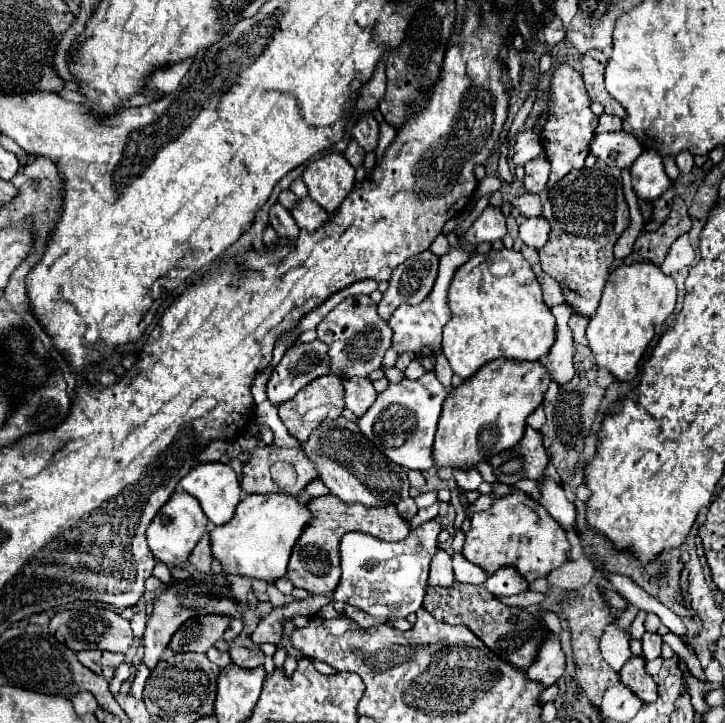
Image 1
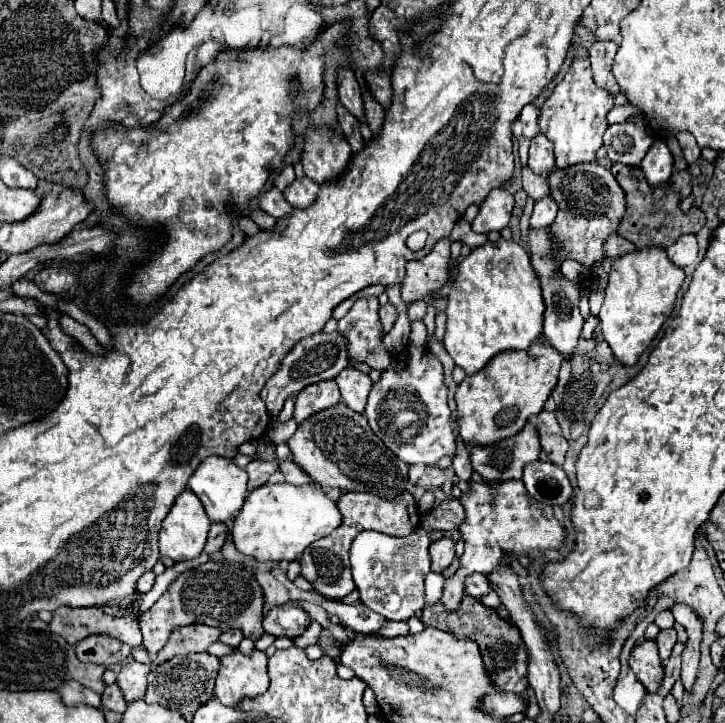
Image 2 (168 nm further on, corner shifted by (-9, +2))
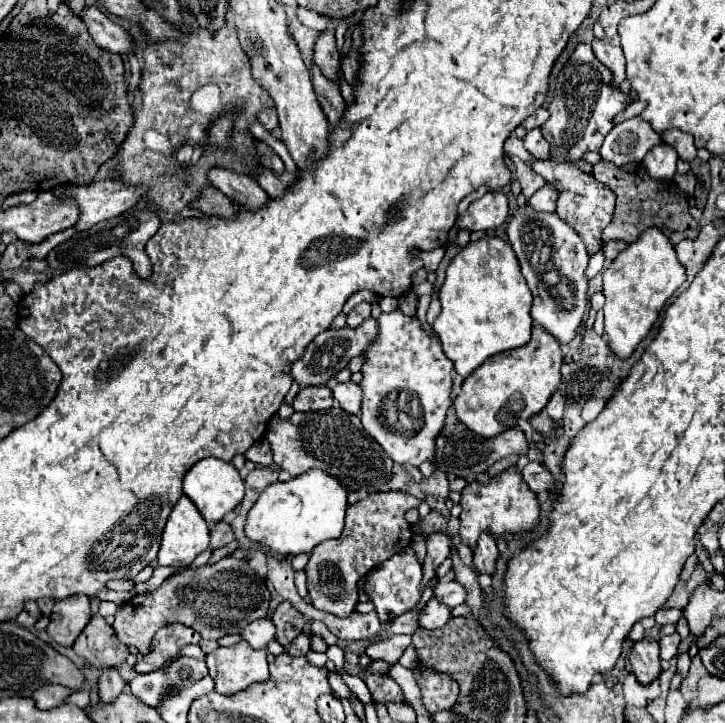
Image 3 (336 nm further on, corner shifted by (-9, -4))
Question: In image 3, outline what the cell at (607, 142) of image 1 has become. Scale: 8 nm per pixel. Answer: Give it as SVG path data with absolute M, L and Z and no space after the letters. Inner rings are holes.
M629 118L617 124L607 136L598 153L604 160L611 160L617 166L629 162L641 162L645 154L661 142L661 136L643 120Z

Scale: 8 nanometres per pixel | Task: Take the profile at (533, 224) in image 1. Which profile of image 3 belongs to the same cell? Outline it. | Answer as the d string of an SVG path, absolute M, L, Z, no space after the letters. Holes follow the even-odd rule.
M545 184L541 190L537 190L537 194L533 194L529 198L529 204L533 206L533 210L545 210L545 212L555 212L555 202L557 202L557 190L555 186Z

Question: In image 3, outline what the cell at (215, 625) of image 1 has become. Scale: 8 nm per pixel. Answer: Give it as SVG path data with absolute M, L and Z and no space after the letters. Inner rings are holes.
M181 624L163 626L153 636L153 646L149 650L149 656L143 656L143 660L137 662L133 666L133 670L139 672L139 674L159 670L169 658L173 658L177 654L177 650L181 646L197 644L199 640L201 640L201 636L193 628L187 628L187 626L181 626Z

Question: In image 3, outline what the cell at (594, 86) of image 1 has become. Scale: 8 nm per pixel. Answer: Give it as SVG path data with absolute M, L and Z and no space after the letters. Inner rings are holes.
M595 38L591 46L593 46L597 60L603 62L613 72L615 84L621 84L621 80L625 80L625 56L623 56L621 46L613 46L599 38Z

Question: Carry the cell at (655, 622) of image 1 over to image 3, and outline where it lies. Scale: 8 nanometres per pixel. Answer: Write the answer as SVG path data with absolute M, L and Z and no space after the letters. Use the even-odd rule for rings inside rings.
M661 608L655 614L657 624L677 624L679 618L681 618L681 610L677 610L677 608Z

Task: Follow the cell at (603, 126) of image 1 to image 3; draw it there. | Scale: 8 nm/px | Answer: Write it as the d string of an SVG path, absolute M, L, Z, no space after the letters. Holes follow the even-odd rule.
M636 100L631 102L629 106L627 106L627 110L623 110L621 114L617 114L617 118L615 118L615 122L623 122L623 120L627 120L627 118L633 118L633 116L639 116L641 112L645 108L645 102Z

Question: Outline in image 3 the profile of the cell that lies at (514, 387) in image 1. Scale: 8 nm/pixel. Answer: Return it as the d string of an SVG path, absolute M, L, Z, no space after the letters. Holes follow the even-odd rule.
M535 326L531 340L523 348L487 358L477 370L473 370L473 374L469 374L469 378L465 378L461 394L453 400L457 418L469 430L485 438L509 430L517 424L519 418L529 420L545 408L551 394L557 390L561 382L561 364L561 344L553 336L549 336L545 328Z

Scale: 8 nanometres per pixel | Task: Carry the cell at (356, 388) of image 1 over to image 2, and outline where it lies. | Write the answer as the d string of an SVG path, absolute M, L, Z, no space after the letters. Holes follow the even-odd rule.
M349 366L349 368L345 368L345 370L335 378L335 382L337 382L339 390L341 390L343 402L345 402L351 410L363 414L365 404L367 404L367 398L369 398L369 388L373 386L371 378L369 378L367 374L363 374L363 372L359 372L357 368L351 368L351 366Z

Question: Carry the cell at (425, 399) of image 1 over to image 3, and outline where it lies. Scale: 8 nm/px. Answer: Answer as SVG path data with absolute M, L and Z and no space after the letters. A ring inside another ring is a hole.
M401 310L393 312L383 312L377 318L379 324L379 334L371 342L369 350L365 350L363 356L363 366L361 374L363 380L359 382L363 390L363 400L361 400L361 422L363 428L381 444L381 448L389 454L389 458L397 464L411 464L419 466L425 460L431 460L435 454L435 438L443 428L447 408L453 404L451 402L451 372L453 372L453 362L443 354L441 344L437 336L431 336L429 332L423 330L421 322L417 316L405 316Z

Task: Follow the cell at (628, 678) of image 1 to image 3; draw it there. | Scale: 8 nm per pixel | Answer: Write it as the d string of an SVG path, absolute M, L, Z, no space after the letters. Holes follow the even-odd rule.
M649 636L635 642L631 648L631 654L629 654L629 666L641 684L653 682L661 674L659 642Z

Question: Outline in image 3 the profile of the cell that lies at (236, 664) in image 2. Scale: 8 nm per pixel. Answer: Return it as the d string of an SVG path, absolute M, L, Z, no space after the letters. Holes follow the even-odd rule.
M245 640L229 648L217 648L205 656L209 676L215 680L219 694L235 694L251 686L253 682L265 682L267 670L267 648L255 650Z

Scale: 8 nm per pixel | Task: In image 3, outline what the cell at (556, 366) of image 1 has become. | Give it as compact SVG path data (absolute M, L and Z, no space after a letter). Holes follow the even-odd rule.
M529 204L517 208L509 218L507 238L513 246L513 252L517 254L527 286L533 292L531 318L561 344L569 344L575 336L577 326L581 324L587 306L589 282L585 278L585 270L589 254L585 250L585 244L581 242L579 234L575 234L575 230L555 212L537 212Z

